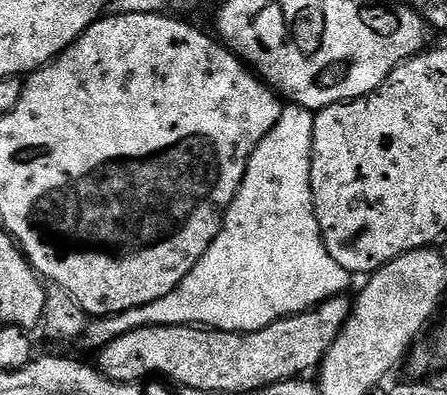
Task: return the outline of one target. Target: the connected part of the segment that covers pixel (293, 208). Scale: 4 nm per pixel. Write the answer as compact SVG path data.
M288 104L281 107L280 117L274 126L274 130L270 130L270 134L266 134L266 138L262 138L262 142L258 142L254 154L250 154L250 162L244 175L244 181L234 198L234 202L228 207L228 213L224 216L224 221L220 227L220 233L214 238L210 250L206 250L206 254L202 254L202 258L198 258L194 270L190 270L190 274L186 274L186 278L182 278L180 285L174 290L170 290L170 294L158 298L152 304L147 304L134 310L122 310L113 316L98 316L89 319L84 335L78 341L79 347L99 350L105 348L110 341L122 338L122 334L130 334L130 330L142 330L143 328L153 328L154 326L182 326L183 324L191 324L201 328L211 328L218 332L257 332L266 326L270 326L276 320L282 320L286 316L296 316L299 312L306 312L317 308L319 304L324 304L330 298L345 295L349 291L347 288L350 273L342 266L338 266L338 262L334 262L334 258L330 258L330 254L326 250L324 239L318 226L316 207L314 206L312 187L310 186L310 166L312 165L315 121L316 118L311 108L300 108L296 104Z

